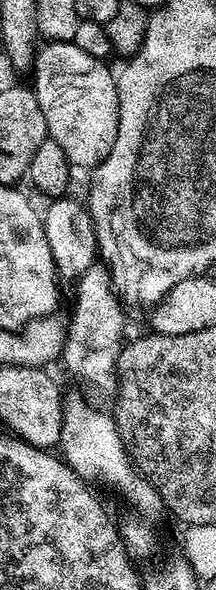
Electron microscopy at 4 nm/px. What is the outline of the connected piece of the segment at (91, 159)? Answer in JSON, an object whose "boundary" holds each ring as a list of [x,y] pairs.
{"boundary":[[[54,40],[41,44],[33,63],[32,77],[34,77],[34,81],[32,81],[32,88],[35,96],[38,97],[39,109],[46,120],[49,138],[58,143],[60,148],[64,150],[71,166],[91,169],[108,156],[114,141],[117,139],[117,129],[114,128],[114,113],[110,113],[110,109],[106,105],[110,101],[102,101],[100,121],[88,123],[88,119],[80,117],[80,113],[78,113],[78,91],[76,91],[76,87],[72,87],[78,83],[76,83],[76,79],[68,81],[70,73],[64,71],[64,65],[70,65],[74,61],[74,57],[58,55],[60,51],[62,53],[76,51],[76,46],[76,43],[73,42],[56,42]]]}

